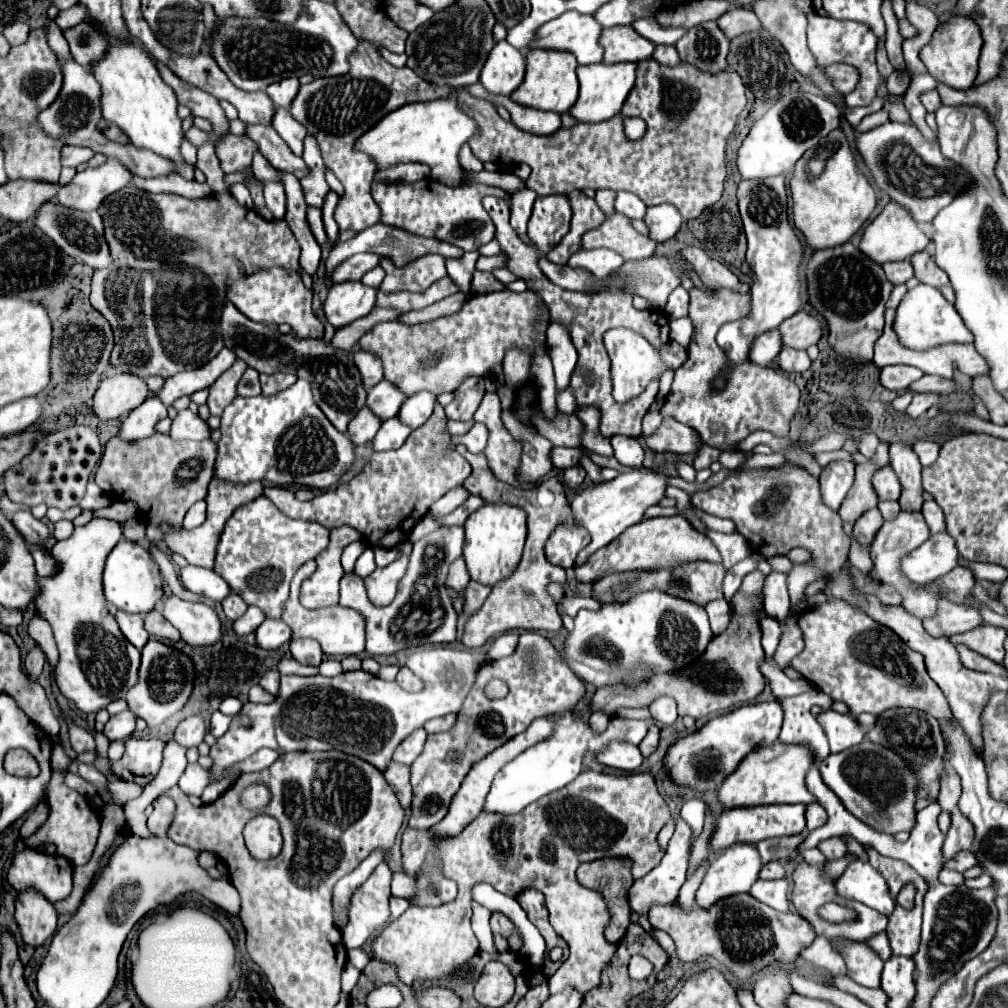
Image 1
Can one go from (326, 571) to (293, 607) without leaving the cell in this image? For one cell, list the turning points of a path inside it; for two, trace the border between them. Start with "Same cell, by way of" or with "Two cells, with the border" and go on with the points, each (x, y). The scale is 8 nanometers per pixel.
Two cells, with the border (315, 559), (318, 567), (302, 583), (302, 588), (299, 592), (300, 603), (308, 609), (321, 609), (338, 605)

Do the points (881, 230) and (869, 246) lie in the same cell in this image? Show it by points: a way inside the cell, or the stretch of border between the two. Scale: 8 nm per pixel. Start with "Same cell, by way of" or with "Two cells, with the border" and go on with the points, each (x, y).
Same cell, by way of (877, 238)

